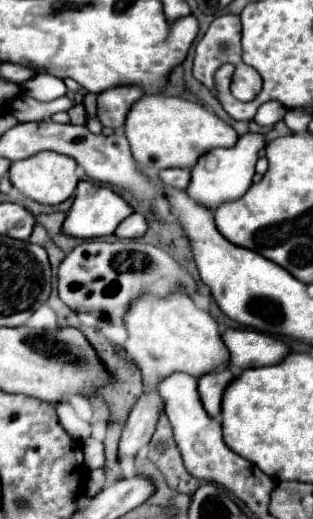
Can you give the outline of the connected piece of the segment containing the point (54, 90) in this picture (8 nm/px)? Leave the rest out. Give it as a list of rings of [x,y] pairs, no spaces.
[[[38,72],[36,78],[32,78],[30,82],[24,82],[20,84],[22,86],[22,92],[38,102],[52,102],[60,96],[64,96],[68,92],[64,80],[48,74],[48,72]]]

